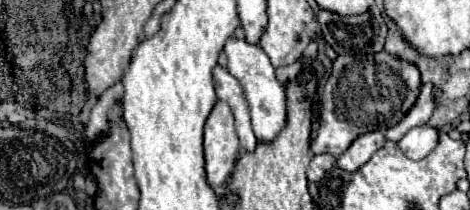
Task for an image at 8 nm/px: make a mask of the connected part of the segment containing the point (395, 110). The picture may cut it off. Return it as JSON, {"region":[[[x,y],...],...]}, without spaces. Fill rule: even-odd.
{"region":[[[386,51],[378,53],[378,65],[374,55],[340,55],[334,61],[332,73],[324,85],[320,113],[322,125],[310,145],[310,151],[314,155],[328,153],[340,157],[358,135],[396,125],[414,105],[418,93],[420,71],[412,63],[398,61]],[[350,119],[356,119],[356,123],[352,123]]]}

